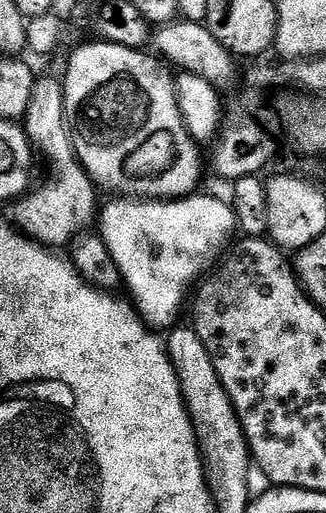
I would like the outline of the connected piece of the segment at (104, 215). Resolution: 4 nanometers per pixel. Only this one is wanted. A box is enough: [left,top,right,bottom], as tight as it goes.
[100,194,238,329]

